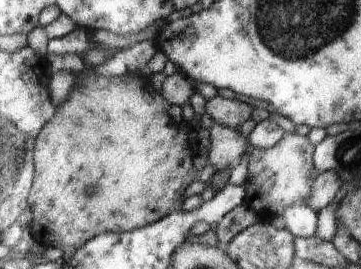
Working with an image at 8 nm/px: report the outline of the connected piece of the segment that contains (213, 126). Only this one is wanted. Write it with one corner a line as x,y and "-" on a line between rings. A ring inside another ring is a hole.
207,121
206,125
211,131
208,164
216,171
229,168
231,162
237,162
247,152
247,138
239,130
221,126
217,121

